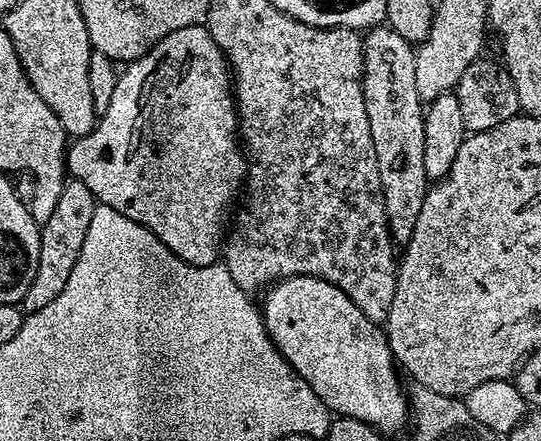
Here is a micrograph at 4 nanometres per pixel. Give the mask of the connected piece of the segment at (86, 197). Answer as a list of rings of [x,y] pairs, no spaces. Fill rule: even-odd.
[[[74,180],[64,181],[61,196],[49,220],[41,223],[41,252],[37,256],[37,276],[33,276],[33,284],[29,284],[29,292],[25,292],[23,297],[21,309],[24,315],[45,308],[45,304],[53,304],[53,300],[57,300],[57,295],[61,293],[61,288],[65,288],[69,272],[73,272],[73,264],[77,264],[81,243],[89,232],[89,220],[93,220],[96,205],[93,192],[89,192],[85,184]]]

